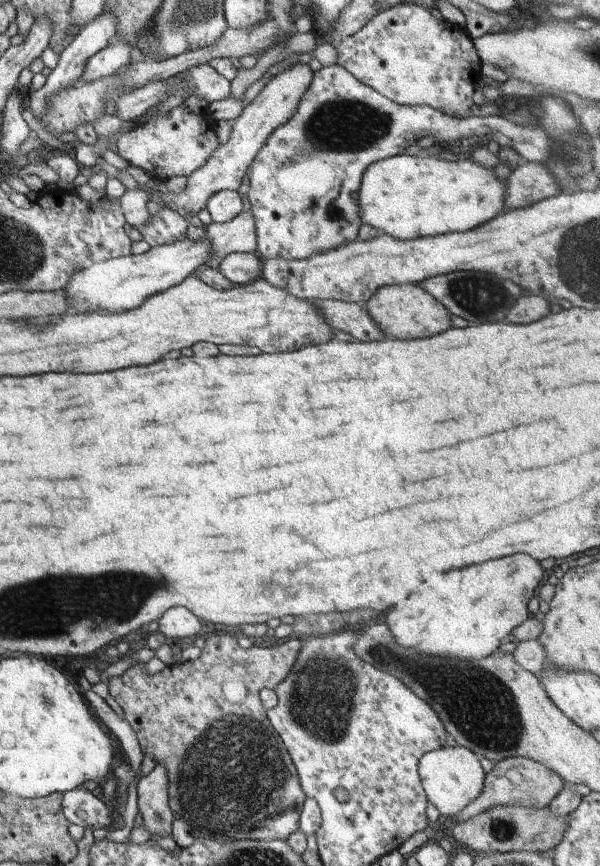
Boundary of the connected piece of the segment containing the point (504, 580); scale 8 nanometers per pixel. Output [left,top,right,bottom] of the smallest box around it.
[385,553,544,659]

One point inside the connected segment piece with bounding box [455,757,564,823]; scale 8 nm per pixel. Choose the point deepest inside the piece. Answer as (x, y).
(521, 781)

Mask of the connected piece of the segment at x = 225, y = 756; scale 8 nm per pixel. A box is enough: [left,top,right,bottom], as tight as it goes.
[105,633,307,841]

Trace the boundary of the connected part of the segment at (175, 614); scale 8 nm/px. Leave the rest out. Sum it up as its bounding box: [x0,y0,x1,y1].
[157,606,204,640]

